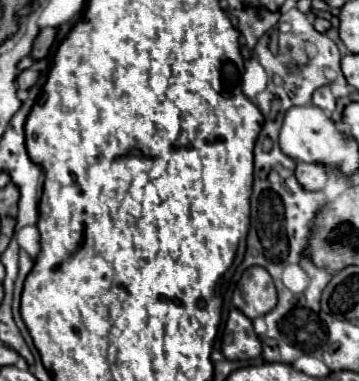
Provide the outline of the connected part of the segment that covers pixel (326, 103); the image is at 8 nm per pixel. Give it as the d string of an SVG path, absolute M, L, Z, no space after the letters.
M330 86L318 88L318 90L314 92L314 96L312 96L312 104L318 106L318 108L322 108L326 114L332 114L332 112L334 112L334 106L336 106L336 98L332 96Z

